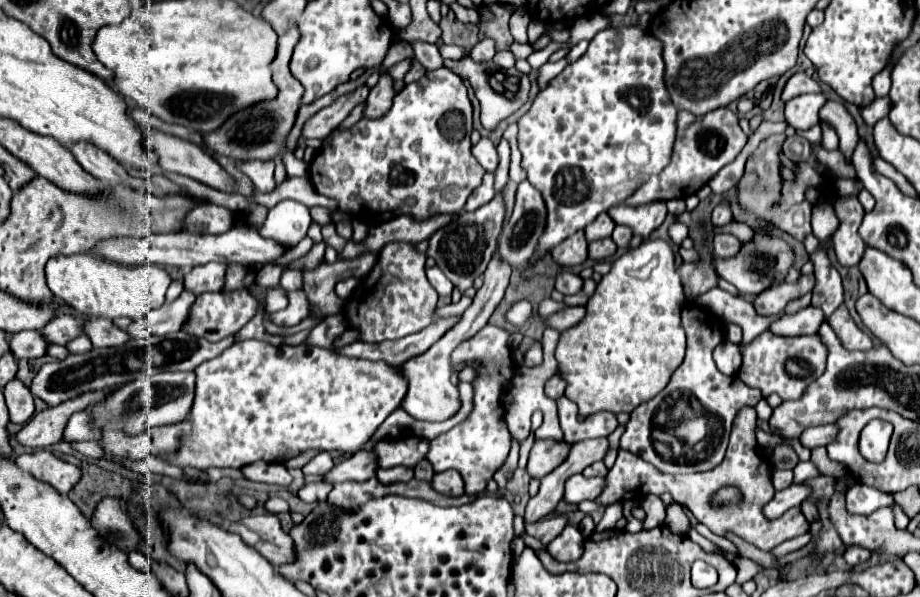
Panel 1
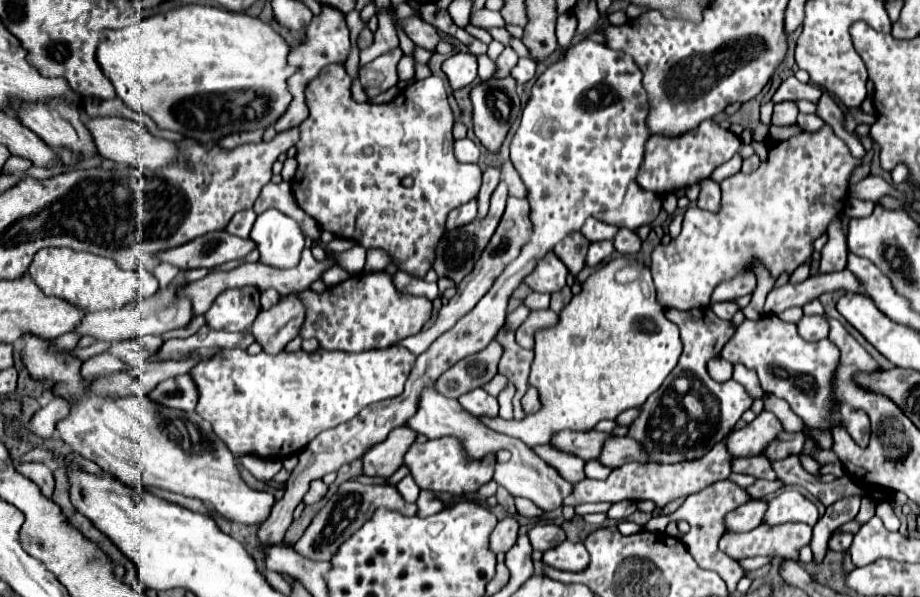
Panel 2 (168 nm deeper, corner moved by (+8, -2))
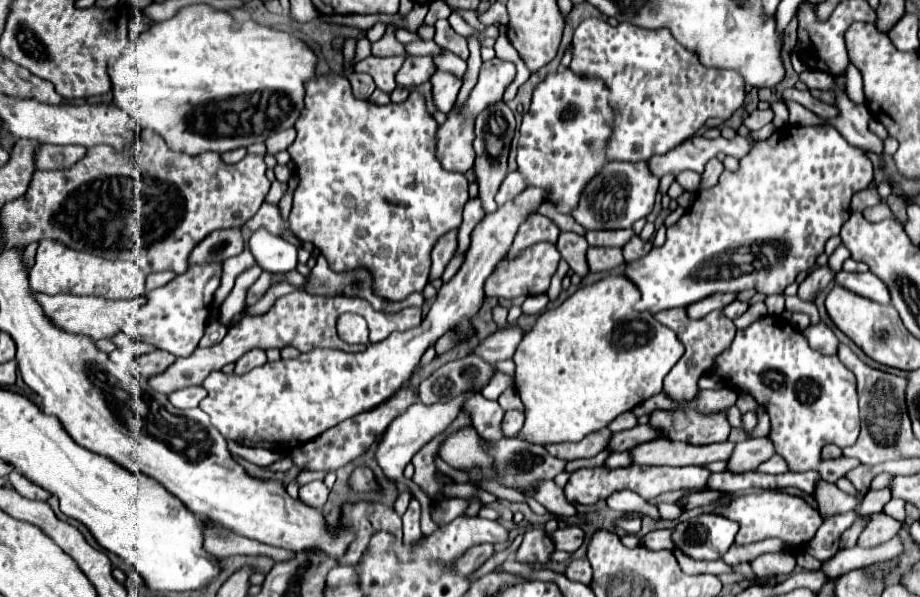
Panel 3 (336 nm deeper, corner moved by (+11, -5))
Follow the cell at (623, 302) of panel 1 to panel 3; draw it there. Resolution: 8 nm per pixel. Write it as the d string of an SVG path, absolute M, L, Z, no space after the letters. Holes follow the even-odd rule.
M608 275L592 285L586 285L582 289L578 289L574 295L570 295L560 307L552 309L552 311L544 311L536 325L528 331L528 335L524 335L520 347L516 349L516 355L514 355L514 363L516 363L516 387L518 387L518 393L520 393L520 399L526 407L526 423L524 427L520 429L518 437L528 441L528 443L534 443L534 445L550 445L550 443L564 443L564 441L580 441L584 439L588 433L596 431L596 429L602 429L606 427L612 419L616 419L620 413L626 413L626 411L632 411L636 405L644 403L646 399L662 393L662 381L664 377L668 375L668 371L676 365L676 361L682 357L684 353L684 347L682 343L676 339L676 335L672 333L672 329L664 327L662 323L658 323L650 313L640 313L636 311L632 305L634 305L634 299L640 299L640 291L638 287L626 277L626 275Z

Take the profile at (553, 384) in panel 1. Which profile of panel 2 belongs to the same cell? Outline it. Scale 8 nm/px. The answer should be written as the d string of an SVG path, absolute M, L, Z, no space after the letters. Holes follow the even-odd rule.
M529 388L521 400L521 406L523 406L523 412L525 414L535 414L539 408L541 408L541 402L539 402L539 394L535 388Z

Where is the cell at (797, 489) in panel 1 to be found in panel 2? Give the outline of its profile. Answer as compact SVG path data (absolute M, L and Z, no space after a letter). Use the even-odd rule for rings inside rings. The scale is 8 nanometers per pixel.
M751 500L749 504L743 504L743 508L737 508L727 514L727 530L729 532L749 532L761 524L761 518L767 510L767 504L763 500Z

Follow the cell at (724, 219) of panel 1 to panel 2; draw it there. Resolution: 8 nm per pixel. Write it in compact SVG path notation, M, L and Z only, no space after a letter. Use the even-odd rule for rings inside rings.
M707 178L707 180L699 180L699 186L701 186L701 192L697 198L697 206L703 210L709 210L709 212L717 212L719 204L721 204L719 184L713 182L711 178Z

